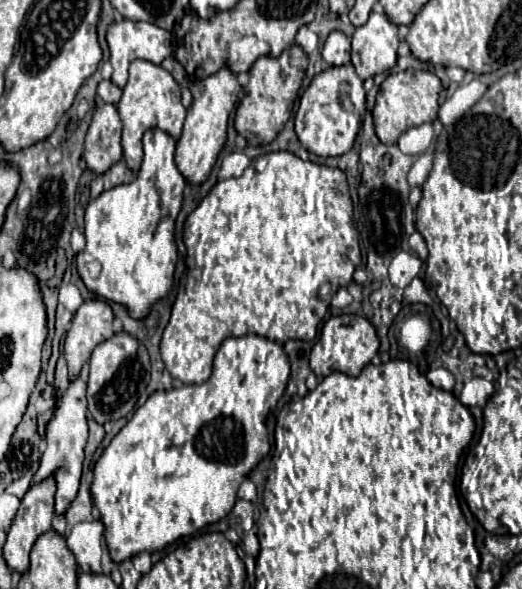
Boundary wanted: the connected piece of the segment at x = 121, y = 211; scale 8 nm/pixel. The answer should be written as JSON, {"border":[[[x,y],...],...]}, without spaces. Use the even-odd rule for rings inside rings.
{"border":[[[151,129],[143,135],[142,147],[143,165],[135,177],[135,181],[129,185],[117,185],[109,191],[103,191],[95,201],[91,201],[87,205],[87,209],[85,209],[87,245],[85,245],[83,253],[77,255],[77,271],[79,271],[79,277],[83,279],[85,287],[101,299],[123,305],[133,319],[145,319],[151,313],[151,307],[155,305],[155,301],[165,297],[173,287],[173,275],[175,275],[177,264],[177,247],[175,247],[175,239],[173,239],[173,229],[175,229],[177,213],[181,209],[183,189],[187,185],[173,161],[173,153],[175,153],[173,137],[169,137],[161,129]],[[93,259],[97,259],[103,267],[101,275],[97,279],[91,279],[89,271],[85,267],[85,263],[93,261]]]}

